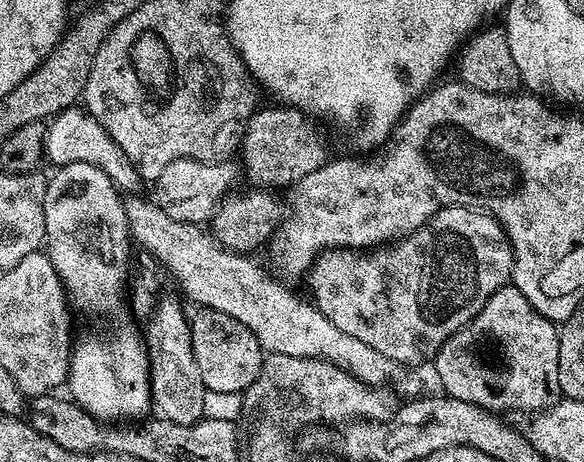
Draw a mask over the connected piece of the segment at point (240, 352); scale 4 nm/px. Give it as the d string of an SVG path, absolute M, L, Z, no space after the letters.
M217 310L195 311L192 318L192 358L196 361L196 370L200 373L201 387L214 392L234 392L243 394L254 384L260 375L260 369L266 357L266 351L260 342L234 316L226 316L226 312Z

